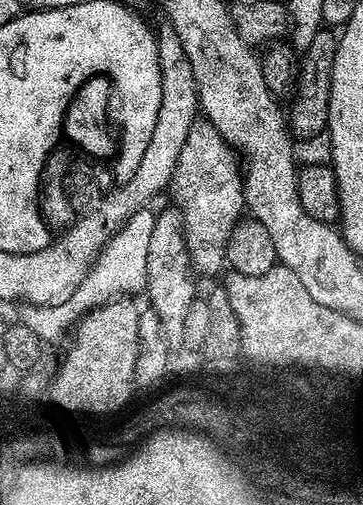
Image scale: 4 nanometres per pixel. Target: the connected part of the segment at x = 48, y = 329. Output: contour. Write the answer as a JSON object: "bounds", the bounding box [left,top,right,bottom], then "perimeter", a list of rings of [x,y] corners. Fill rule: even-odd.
{"bounds":[20,207,155,342],"perimeter":[[[149,207],[140,209],[111,235],[98,256],[95,257],[94,264],[88,270],[84,282],[80,282],[80,286],[72,294],[72,298],[68,298],[68,302],[23,307],[22,316],[20,316],[21,323],[27,324],[43,342],[58,340],[66,331],[69,333],[78,321],[93,308],[108,304],[123,294],[130,294],[126,292],[134,292],[137,288],[139,291],[146,279],[146,251],[148,241],[152,239],[152,226],[155,218],[155,213],[150,211]]]}

